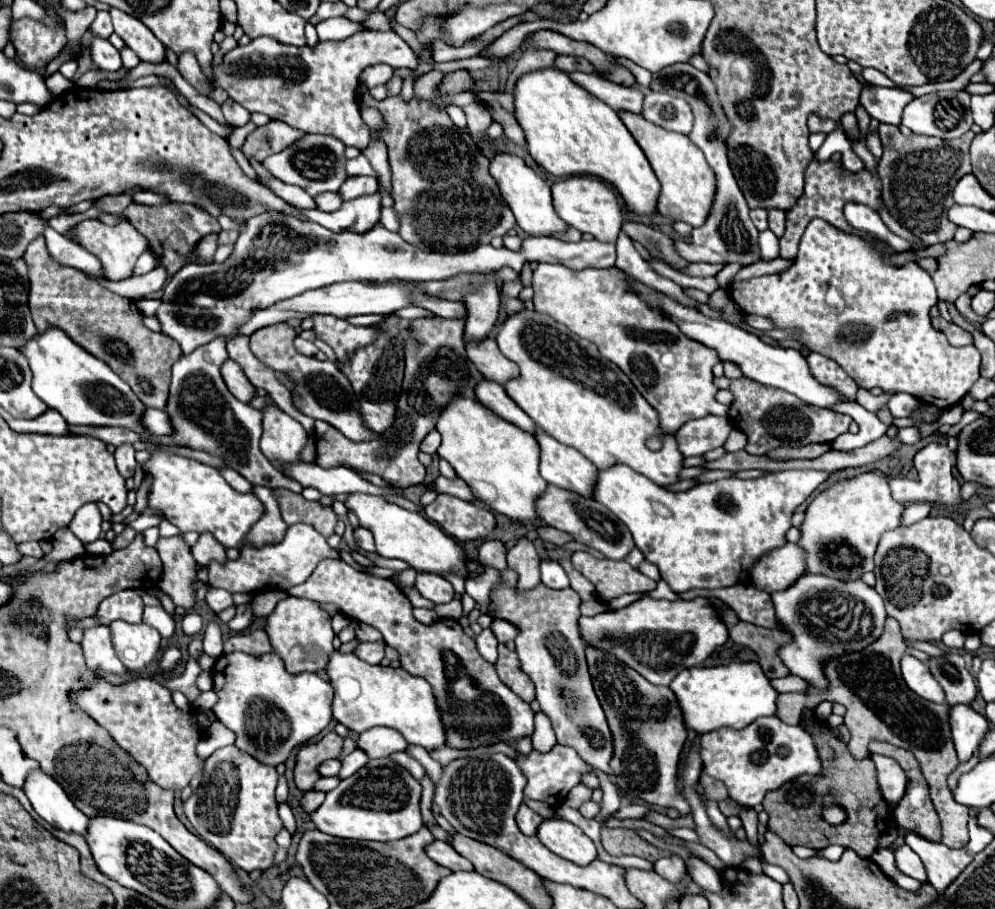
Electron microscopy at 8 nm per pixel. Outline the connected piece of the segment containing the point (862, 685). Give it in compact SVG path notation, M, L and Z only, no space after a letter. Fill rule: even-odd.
M888 617L884 633L872 645L862 651L848 653L842 657L832 657L824 661L824 675L828 679L826 689L818 689L808 685L804 693L784 693L776 701L776 717L780 717L788 725L800 723L800 713L804 709L816 709L820 701L842 703L846 707L844 725L850 729L848 749L856 759L868 755L870 739L886 741L896 747L908 749L918 759L924 769L924 779L930 787L930 799L942 823L942 843L952 849L960 849L968 843L968 817L970 809L952 801L952 791L946 783L950 771L958 765L958 757L950 737L948 725L948 705L924 701L912 693L900 673L900 657L906 653L906 645L902 641L900 625Z

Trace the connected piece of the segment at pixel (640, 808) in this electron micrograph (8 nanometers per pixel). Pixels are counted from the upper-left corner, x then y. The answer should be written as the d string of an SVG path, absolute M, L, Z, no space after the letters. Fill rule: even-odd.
M628 804L621 806L618 811L613 814L613 817L618 820L626 818L644 819L648 812L648 808L644 805Z

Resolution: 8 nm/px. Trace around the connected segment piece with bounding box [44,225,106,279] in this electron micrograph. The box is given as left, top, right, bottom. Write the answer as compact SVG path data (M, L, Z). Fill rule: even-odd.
M46 225L46 229L44 229L44 237L46 237L46 243L48 243L48 251L54 259L62 261L64 265L76 267L78 271L82 271L86 275L106 279L104 267L98 261L98 257L88 253L84 247L76 245L74 241L68 241L64 235L56 233L50 225Z

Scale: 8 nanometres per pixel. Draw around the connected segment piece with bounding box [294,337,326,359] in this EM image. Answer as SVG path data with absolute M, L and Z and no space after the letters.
M296 337L296 341L294 341L294 345L296 345L296 349L300 351L300 353L304 353L304 355L308 355L308 357L316 357L316 359L326 359L326 355L312 343L312 341L306 341L306 339L302 339L302 337Z

